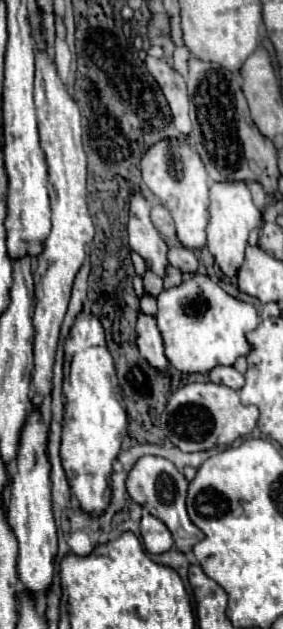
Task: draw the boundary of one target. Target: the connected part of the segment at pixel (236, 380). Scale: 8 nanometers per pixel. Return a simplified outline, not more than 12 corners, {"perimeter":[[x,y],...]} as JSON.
{"perimeter":[[215,366],[211,382],[241,390],[243,374],[233,366]]}

